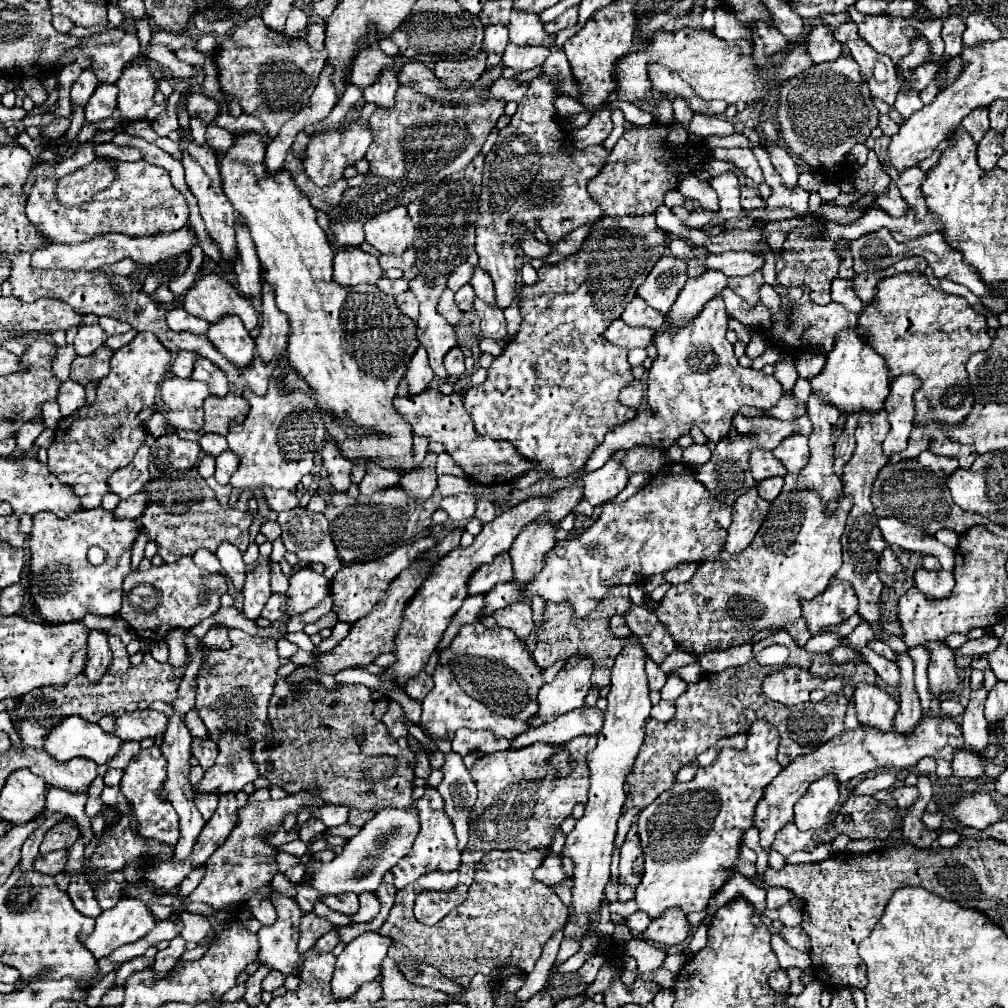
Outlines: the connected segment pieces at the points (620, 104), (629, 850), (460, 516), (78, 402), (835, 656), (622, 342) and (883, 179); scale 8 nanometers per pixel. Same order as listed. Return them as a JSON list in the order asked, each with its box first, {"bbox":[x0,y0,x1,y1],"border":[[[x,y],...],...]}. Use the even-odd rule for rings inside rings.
[{"bbox":[604,100,654,126],"border":[[[615,100],[604,104],[604,107],[610,111],[615,109],[622,110],[625,120],[636,124],[636,126],[644,126],[654,121],[654,116],[650,112],[644,111],[634,104],[630,104],[628,101]]]},{"bbox":[618,824,642,902],"border":[[[636,824],[630,826],[626,842],[620,848],[620,880],[618,880],[618,900],[626,902],[634,898],[634,890],[642,878],[642,850],[636,832]]]},{"bbox":[440,494,474,522],"border":[[[456,494],[456,496],[446,496],[440,500],[440,510],[448,514],[452,522],[464,522],[474,516],[474,498],[470,494]]]},{"bbox":[58,380,86,417],"border":[[[66,380],[60,386],[58,394],[58,404],[62,417],[70,416],[74,410],[78,410],[85,405],[86,389],[77,382]]]},{"bbox":[828,646,864,664],"border":[[[836,646],[834,650],[828,652],[830,658],[834,660],[834,664],[844,664],[844,662],[864,662],[862,656],[858,656],[854,650],[850,650],[848,646]]]},{"bbox":[606,318,654,350],"border":[[[618,318],[610,324],[610,328],[606,328],[606,340],[610,344],[622,346],[626,350],[632,350],[638,346],[646,348],[652,342],[652,332],[654,330],[650,330],[650,328],[632,328]]]},{"bbox":[832,150,892,204],"border":[[[874,150],[868,152],[868,160],[862,166],[862,172],[856,172],[856,180],[854,180],[854,192],[850,194],[840,194],[836,200],[832,200],[834,204],[854,204],[856,200],[860,200],[866,194],[874,194],[880,196],[882,192],[886,192],[886,188],[890,186],[892,178],[884,172],[882,164],[878,164],[878,156]]]}]

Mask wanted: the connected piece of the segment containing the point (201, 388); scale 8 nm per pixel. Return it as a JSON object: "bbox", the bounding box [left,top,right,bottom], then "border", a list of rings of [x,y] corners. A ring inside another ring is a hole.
{"bbox":[160,378,208,430],"border":[[[166,378],[160,388],[166,422],[172,428],[200,430],[204,426],[202,402],[208,394],[204,382],[192,378]]]}

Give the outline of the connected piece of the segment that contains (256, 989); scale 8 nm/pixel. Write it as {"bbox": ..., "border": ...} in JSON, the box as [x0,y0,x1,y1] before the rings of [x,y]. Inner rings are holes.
{"bbox":[244,964,270,1006],"border":[[[262,964],[248,980],[246,980],[246,996],[244,996],[244,1000],[250,1004],[250,1006],[258,1006],[260,1004],[260,994],[262,994],[262,988],[260,988],[260,984],[262,984],[262,980],[270,974],[270,966],[266,966],[266,964]]]}

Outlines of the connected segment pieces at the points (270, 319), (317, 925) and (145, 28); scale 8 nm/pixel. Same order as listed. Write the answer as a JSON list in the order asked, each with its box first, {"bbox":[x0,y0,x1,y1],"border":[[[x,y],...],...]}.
[{"bbox":[256,278,290,362],"border":[[[262,278],[262,324],[260,324],[260,334],[256,336],[258,356],[264,362],[276,360],[286,348],[288,332],[290,332],[290,324],[286,320],[286,314],[282,314],[276,308],[274,294]]]},{"bbox":[298,912,334,952],"border":[[[304,912],[304,914],[302,914],[302,920],[300,920],[298,952],[308,952],[308,950],[314,946],[314,942],[316,942],[322,934],[330,932],[332,928],[334,928],[334,926],[332,926],[328,920],[324,920],[324,918],[316,916],[316,914]]]},{"bbox":[136,16,152,46],"border":[[[144,16],[142,20],[136,22],[136,30],[138,30],[138,40],[142,46],[148,46],[148,40],[152,36],[152,28],[150,28],[150,22],[148,22],[148,16]]]}]

